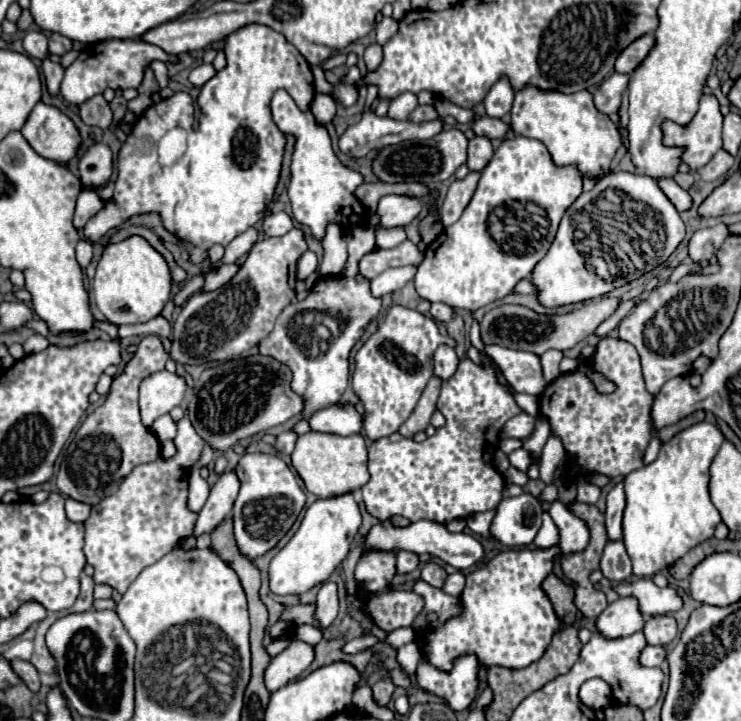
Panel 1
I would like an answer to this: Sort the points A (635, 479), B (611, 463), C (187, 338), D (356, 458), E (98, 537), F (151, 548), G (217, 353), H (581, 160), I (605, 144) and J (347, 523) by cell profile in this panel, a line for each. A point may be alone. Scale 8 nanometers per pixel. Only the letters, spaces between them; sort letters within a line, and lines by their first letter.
A
B
C G
D
E F
H I
J

